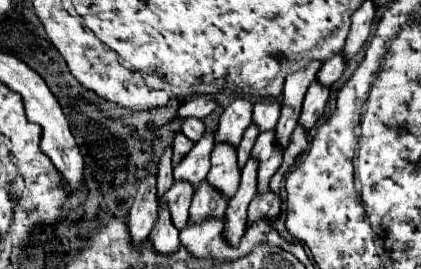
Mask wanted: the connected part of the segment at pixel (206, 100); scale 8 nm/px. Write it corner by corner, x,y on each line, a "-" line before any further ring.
195,95
195,97
191,97
189,101
185,101
185,103
179,107
179,117
189,117
189,115
193,115
193,117
203,119
203,117
207,117
209,113
213,113
215,109
217,109
217,101
215,101
215,99
211,99
211,97
207,97
207,95

